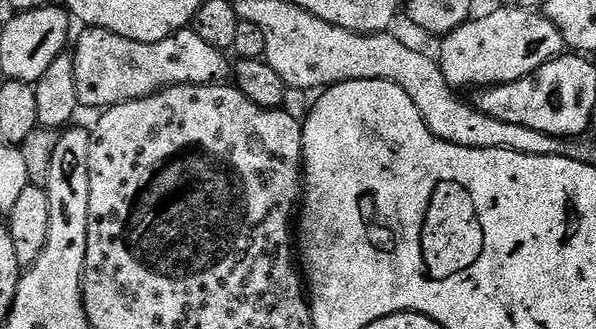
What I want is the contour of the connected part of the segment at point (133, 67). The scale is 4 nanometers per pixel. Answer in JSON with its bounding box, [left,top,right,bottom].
[72,26,231,107]

